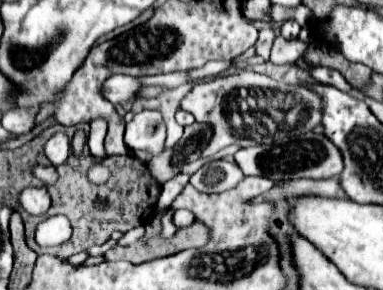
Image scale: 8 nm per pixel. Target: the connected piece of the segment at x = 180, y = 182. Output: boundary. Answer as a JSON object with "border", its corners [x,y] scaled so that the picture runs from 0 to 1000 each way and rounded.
{"border":[[[470,597],[470,603],[449,610],[439,631],[428,631],[428,638],[423,638],[423,659],[418,659],[418,679],[413,679],[407,714],[413,714],[413,721],[433,721],[433,714],[444,714],[444,707],[449,707],[449,693],[454,693],[454,686],[475,666],[475,652],[491,638],[491,624],[496,624],[496,603]]]}

